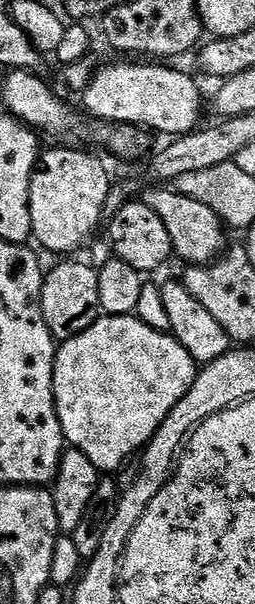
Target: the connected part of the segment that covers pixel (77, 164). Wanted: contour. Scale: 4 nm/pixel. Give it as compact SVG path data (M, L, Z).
M63 147L57 148L56 151L44 150L42 154L40 154L35 171L31 175L31 188L29 189L29 213L31 214L31 234L33 236L34 242L39 242L40 245L38 244L38 246L42 248L44 252L46 252L45 250L56 251L56 253L59 254L59 257L70 256L67 254L69 254L70 251L77 250L78 247L81 246L82 243L85 242L86 239L98 229L99 222L101 222L102 219L104 222L105 212L107 209L107 198L109 197L112 186L113 179L110 179L110 177L107 176L106 169L103 168L93 156L86 155L86 153L83 151L66 151L66 149Z

